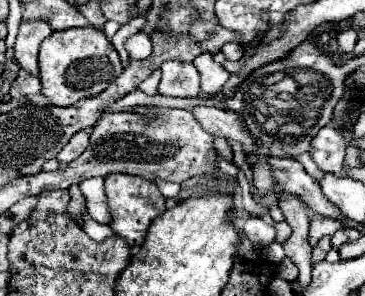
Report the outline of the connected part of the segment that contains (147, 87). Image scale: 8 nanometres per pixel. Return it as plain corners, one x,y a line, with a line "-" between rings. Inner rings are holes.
154,70
138,88
142,90
142,92
146,92
146,94
156,94
156,86
158,86
158,82
160,82
160,70

